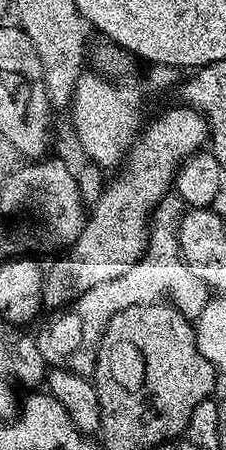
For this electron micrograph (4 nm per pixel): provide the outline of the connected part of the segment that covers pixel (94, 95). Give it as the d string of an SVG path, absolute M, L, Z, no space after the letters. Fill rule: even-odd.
M154 64L148 71L149 73L142 80L125 78L118 82L116 79L102 76L96 70L85 70L75 82L71 125L88 159L102 170L113 167L116 169L124 161L125 154L133 141L137 139L139 135L137 111L140 110L145 96L165 92L172 84L180 85L183 80L182 69L172 68L166 64Z

